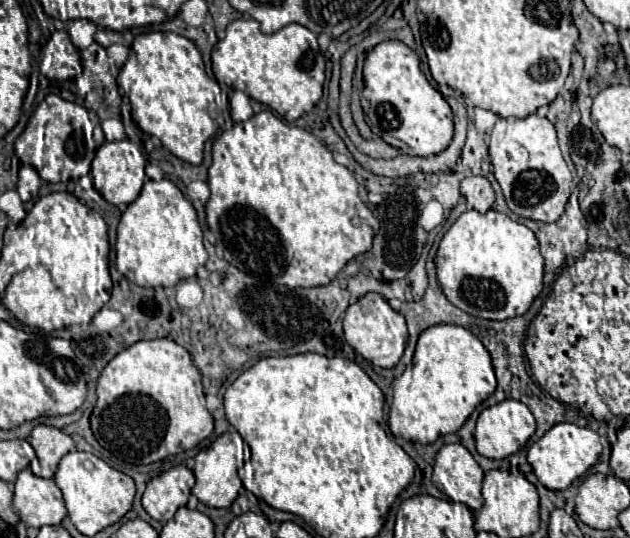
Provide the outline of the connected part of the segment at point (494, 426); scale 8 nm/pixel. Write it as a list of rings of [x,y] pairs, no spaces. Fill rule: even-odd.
[[[507,399],[481,411],[475,429],[475,445],[477,451],[487,459],[505,459],[513,455],[519,447],[523,447],[533,433],[535,433],[535,417],[529,411],[529,407],[523,405],[521,401]]]

